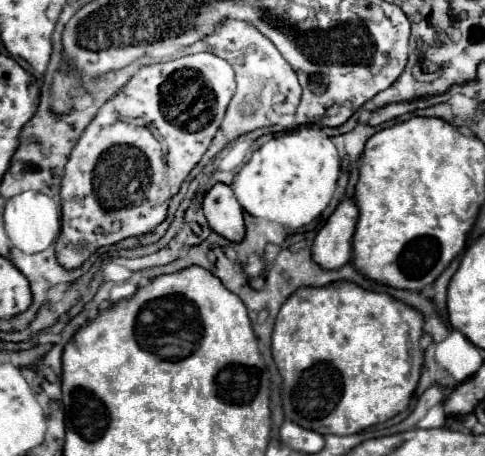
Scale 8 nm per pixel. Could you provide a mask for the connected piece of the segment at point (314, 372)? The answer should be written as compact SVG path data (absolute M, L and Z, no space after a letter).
M341 280L339 284L327 284L323 288L297 288L281 306L277 318L275 318L275 330L273 330L273 358L275 364L283 376L283 388L281 388L281 398L283 398L283 410L285 410L285 418L319 434L337 434L337 436L347 436L347 434L355 434L361 432L369 426L387 422L389 418L393 418L395 414L407 410L411 396L417 388L419 376L421 376L421 368L423 368L423 350L419 346L423 334L423 314L419 310L415 310L413 306L395 300L393 296L389 296L387 292L373 292L373 290L365 290L357 284L351 284L347 280Z

